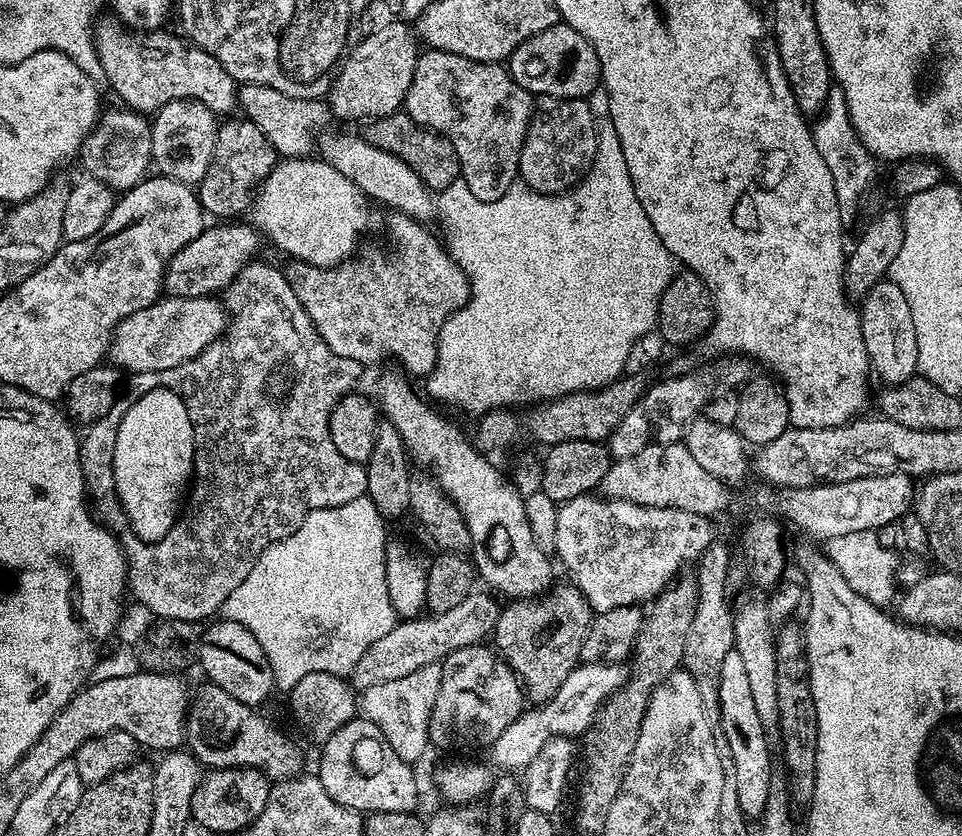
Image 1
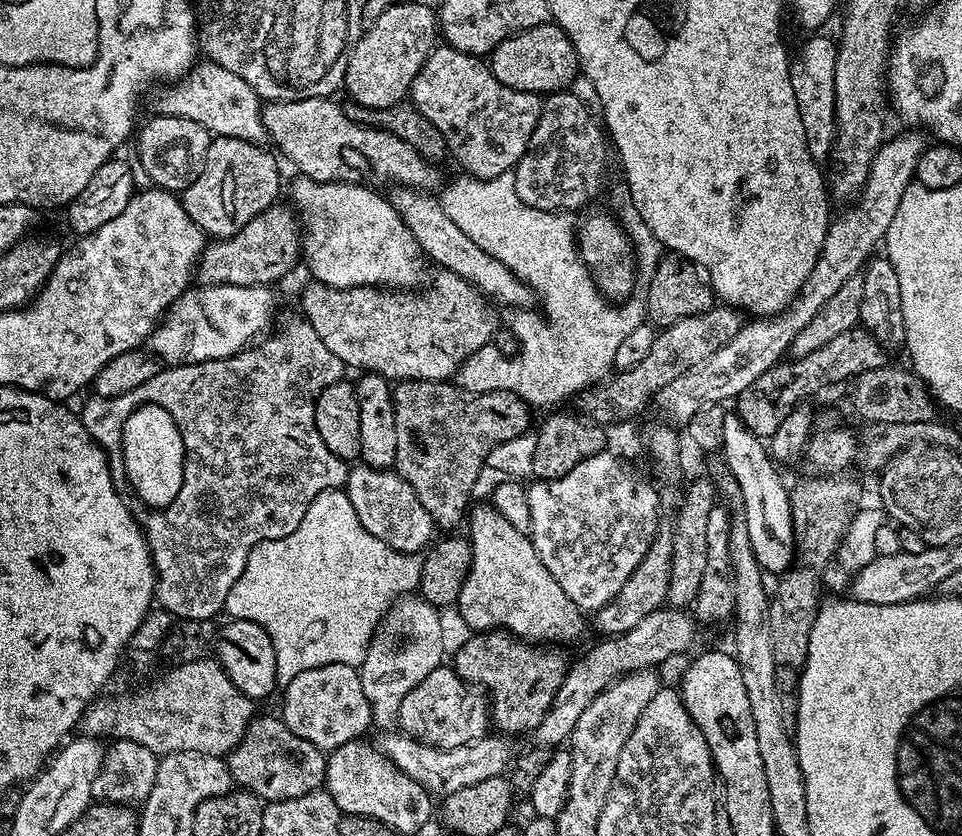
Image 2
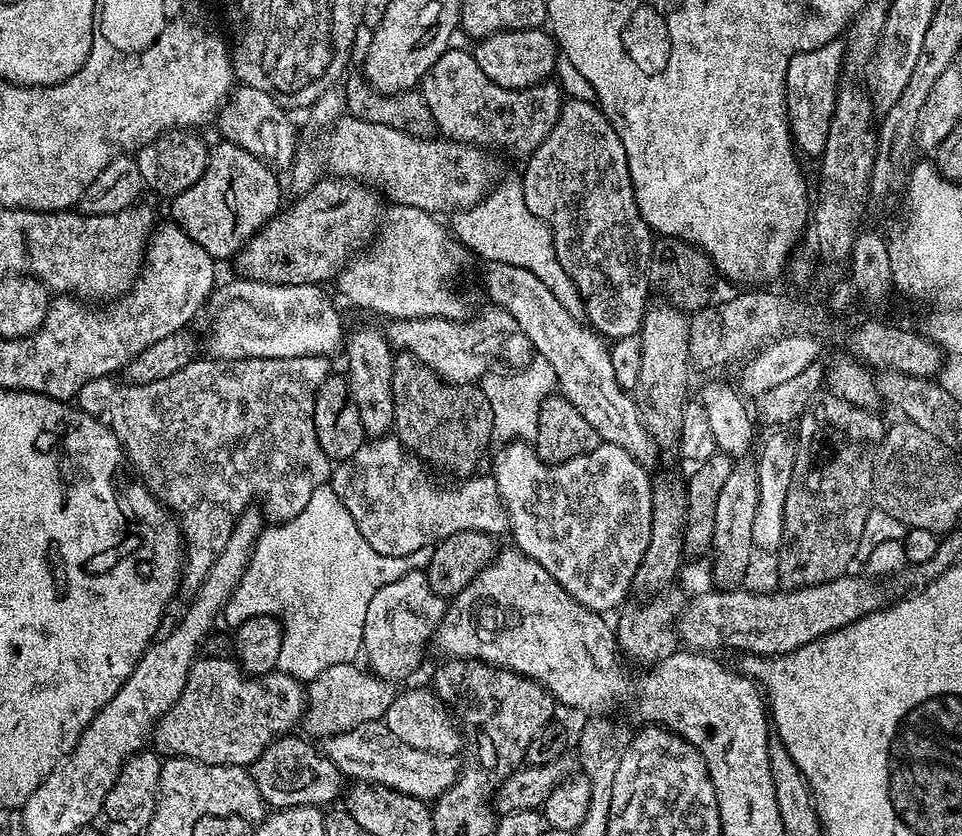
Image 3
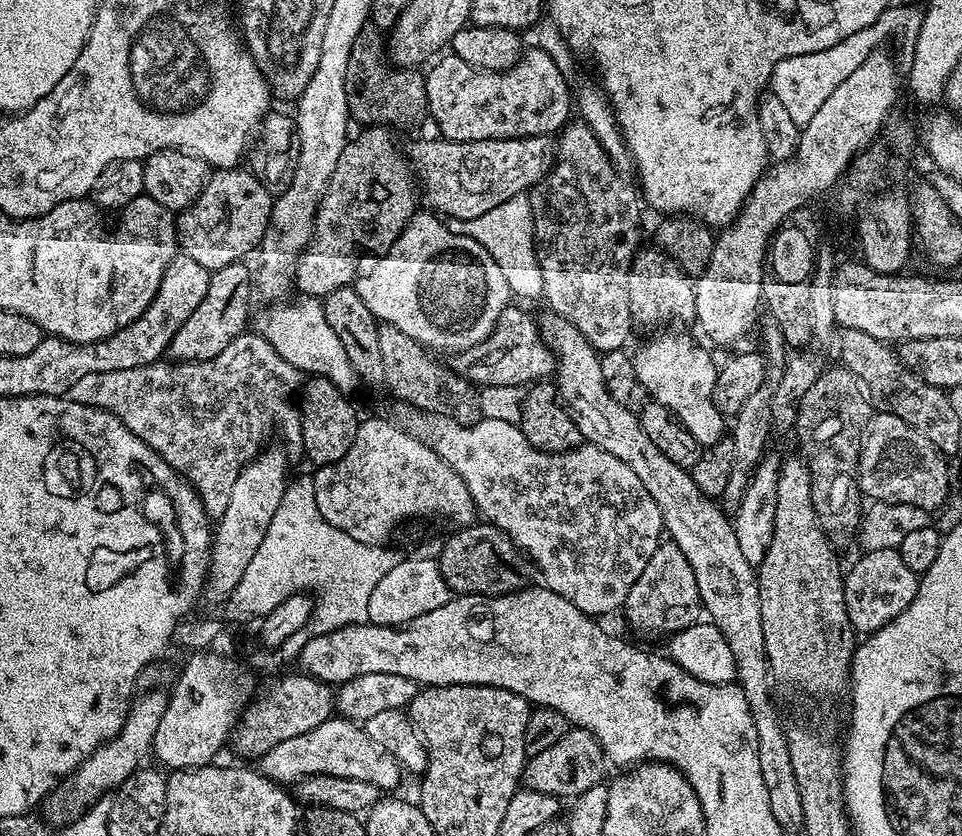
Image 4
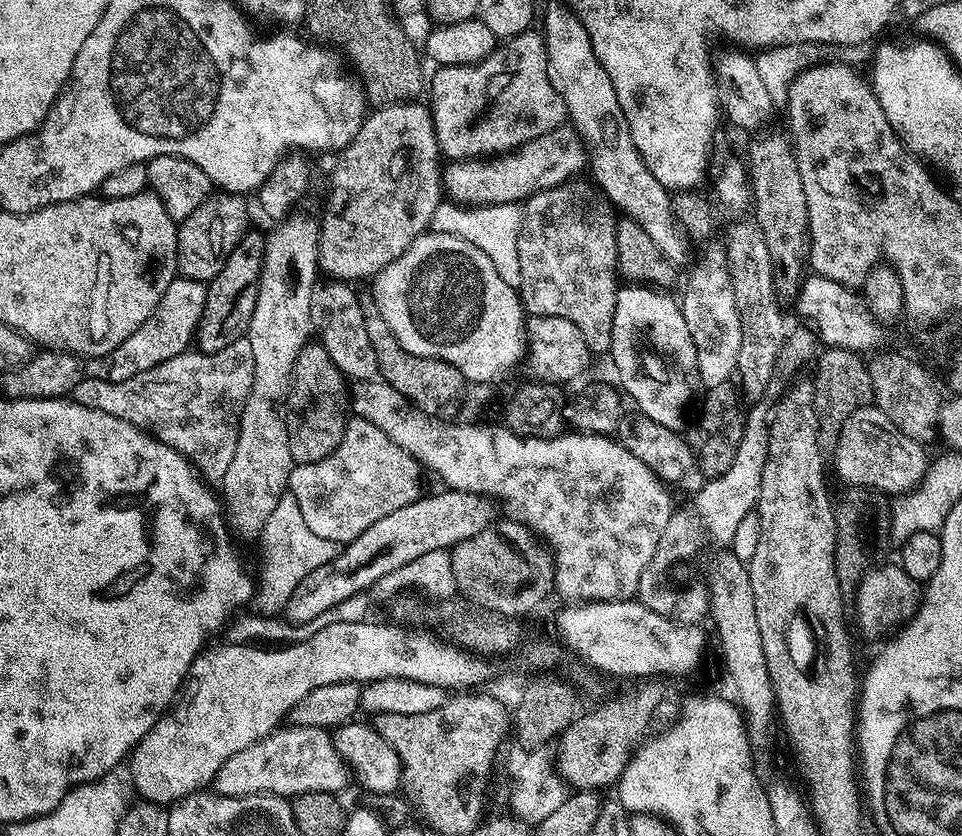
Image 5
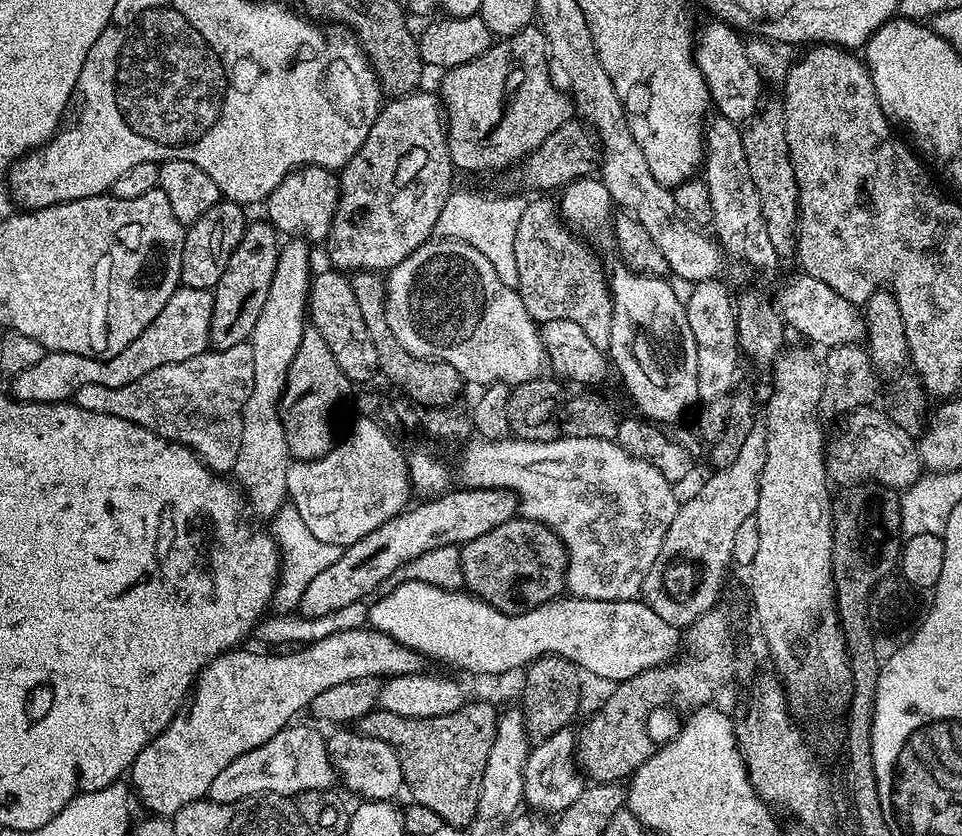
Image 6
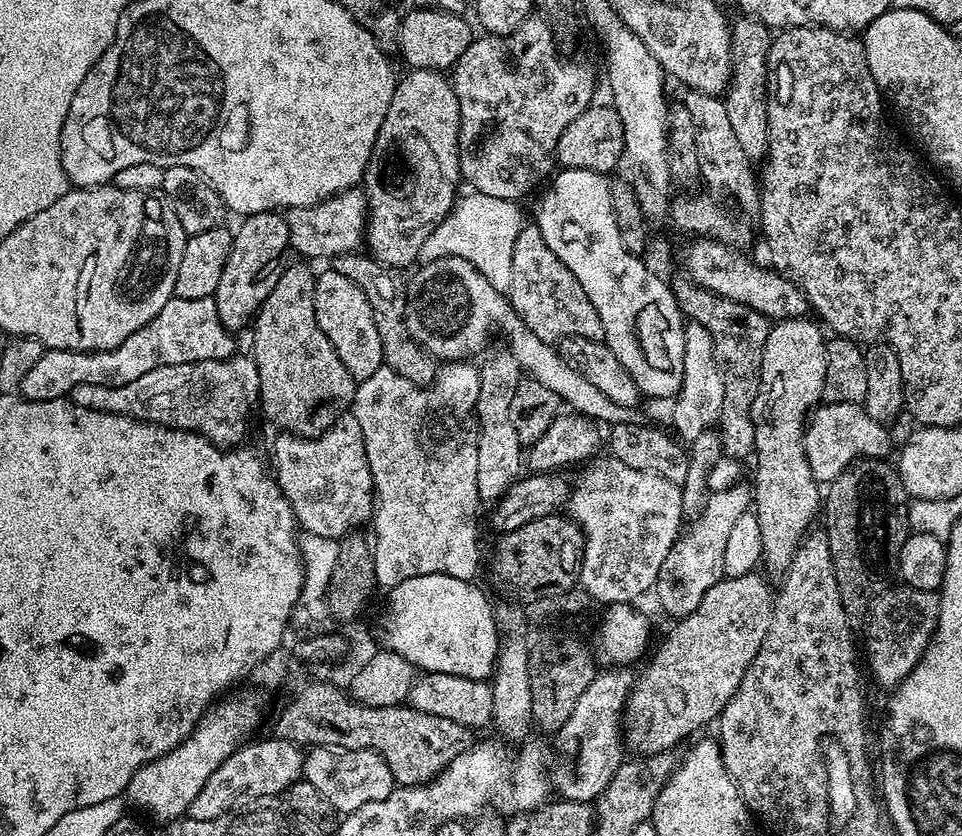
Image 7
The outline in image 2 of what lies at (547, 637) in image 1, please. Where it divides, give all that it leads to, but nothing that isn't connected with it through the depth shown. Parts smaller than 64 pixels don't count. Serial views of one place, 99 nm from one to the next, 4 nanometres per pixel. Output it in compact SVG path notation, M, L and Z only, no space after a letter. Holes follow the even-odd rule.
M480 630L472 636L456 652L454 667L456 673L470 686L482 686L490 701L490 720L496 724L501 733L528 732L535 733L536 727L542 722L542 718L550 710L554 698L564 681L566 663L555 652L552 646L533 646L503 630Z

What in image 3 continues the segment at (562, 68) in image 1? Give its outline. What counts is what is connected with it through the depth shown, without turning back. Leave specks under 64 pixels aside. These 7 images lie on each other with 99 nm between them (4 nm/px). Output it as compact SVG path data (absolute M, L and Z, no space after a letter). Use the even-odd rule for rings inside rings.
M523 28L513 32L499 32L485 36L474 48L478 70L503 88L529 88L535 84L545 83L556 71L558 49L551 31L539 28Z

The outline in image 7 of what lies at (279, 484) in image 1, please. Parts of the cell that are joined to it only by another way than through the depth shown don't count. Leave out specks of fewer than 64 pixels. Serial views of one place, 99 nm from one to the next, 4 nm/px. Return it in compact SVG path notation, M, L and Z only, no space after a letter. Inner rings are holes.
M234 354L229 360L190 362L178 366L158 366L135 382L122 386L83 384L74 386L70 399L86 410L113 412L134 420L149 420L167 428L197 432L211 444L236 446L248 428L248 411L260 394L256 361L251 355Z

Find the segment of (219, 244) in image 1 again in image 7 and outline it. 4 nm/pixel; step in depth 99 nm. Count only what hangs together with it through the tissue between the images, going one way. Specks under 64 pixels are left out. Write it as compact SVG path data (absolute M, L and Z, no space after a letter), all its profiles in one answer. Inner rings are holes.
M413 68L405 73L405 76L397 79L362 181L368 200L367 251L378 262L397 270L404 270L407 264L415 265L420 260L422 242L426 242L426 238L430 238L430 234L434 234L434 230L448 217L458 199L456 187L462 184L458 146L460 111L451 79L444 72L421 68Z

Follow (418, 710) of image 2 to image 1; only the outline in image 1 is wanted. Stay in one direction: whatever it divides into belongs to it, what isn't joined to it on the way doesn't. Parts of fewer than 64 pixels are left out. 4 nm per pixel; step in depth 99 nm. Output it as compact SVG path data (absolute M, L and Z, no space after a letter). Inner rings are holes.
M484 642L471 644L444 657L442 682L428 723L429 737L436 738L439 732L445 732L468 744L488 746L525 711L526 692L520 677L495 647L486 645Z

